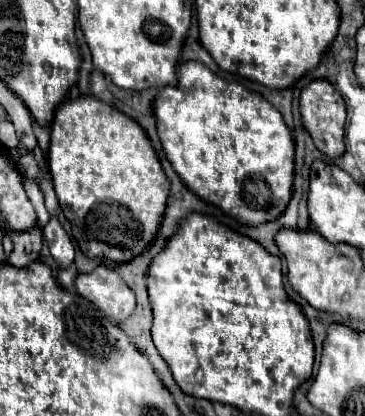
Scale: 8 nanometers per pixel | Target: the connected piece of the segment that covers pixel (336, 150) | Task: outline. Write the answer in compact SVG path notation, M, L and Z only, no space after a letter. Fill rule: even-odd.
M313 79L299 97L299 111L301 111L301 119L303 119L303 127L307 129L307 133L311 135L315 147L329 155L329 157L339 157L345 151L345 143L343 143L343 135L345 135L345 119L347 119L347 111L345 111L345 103L341 99L341 95L335 91L335 87L327 81L327 79Z

